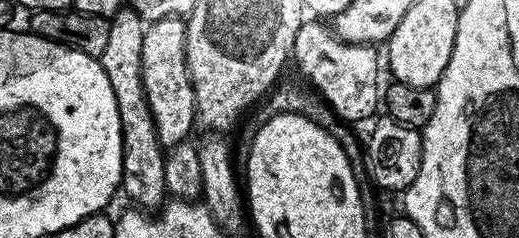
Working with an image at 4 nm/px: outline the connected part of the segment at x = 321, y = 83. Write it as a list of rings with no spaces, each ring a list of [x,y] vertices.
[[[308,18],[294,37],[291,59],[294,64],[296,60],[301,74],[305,76],[303,79],[323,96],[341,121],[353,122],[364,120],[367,116],[375,117],[376,104],[378,108],[382,100],[382,60],[376,57],[376,51],[375,47],[366,44],[347,44],[327,23]]]

